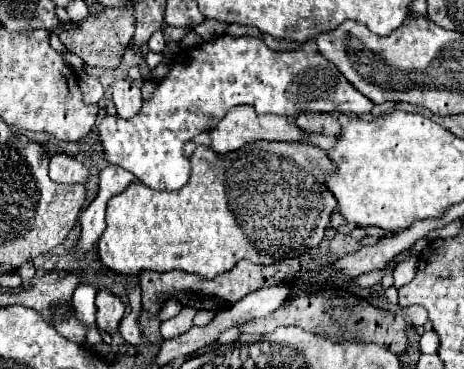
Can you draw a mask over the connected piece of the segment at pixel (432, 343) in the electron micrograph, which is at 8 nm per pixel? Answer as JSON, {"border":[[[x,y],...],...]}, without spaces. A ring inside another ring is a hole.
{"border":[[[425,331],[419,341],[419,351],[421,353],[435,353],[439,347],[439,337],[435,331]]]}

